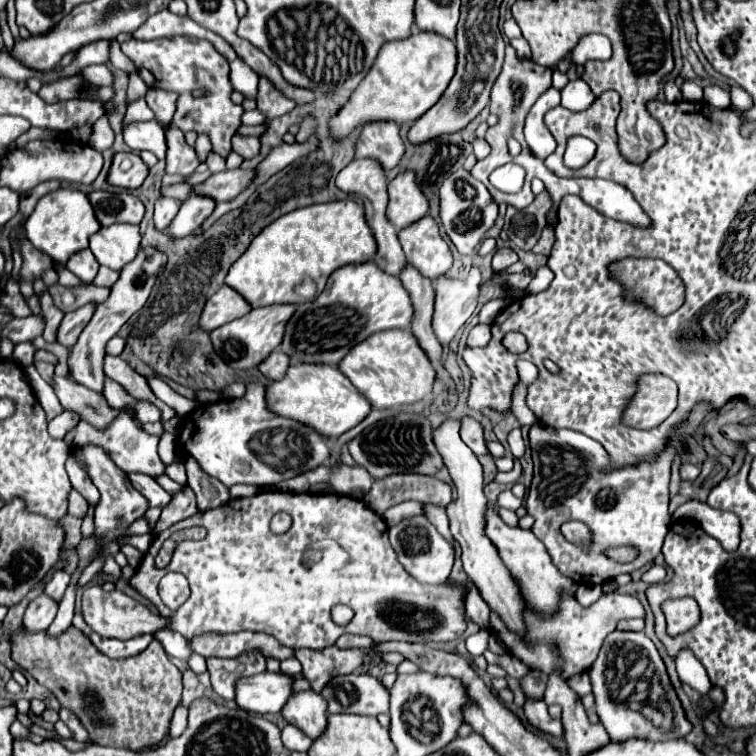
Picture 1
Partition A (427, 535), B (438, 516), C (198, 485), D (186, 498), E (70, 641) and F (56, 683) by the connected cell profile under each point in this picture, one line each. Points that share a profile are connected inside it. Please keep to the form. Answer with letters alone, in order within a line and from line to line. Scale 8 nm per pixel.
A
B
C
D
E F

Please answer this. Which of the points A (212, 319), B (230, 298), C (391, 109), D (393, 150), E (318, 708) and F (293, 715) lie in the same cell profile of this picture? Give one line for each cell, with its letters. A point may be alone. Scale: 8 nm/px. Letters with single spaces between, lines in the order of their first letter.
A B
C
D
E F

